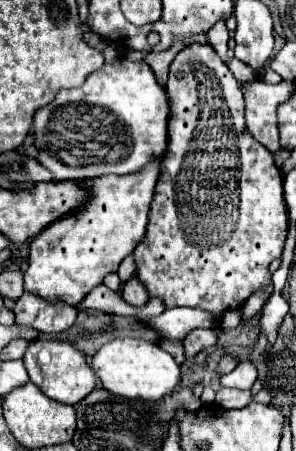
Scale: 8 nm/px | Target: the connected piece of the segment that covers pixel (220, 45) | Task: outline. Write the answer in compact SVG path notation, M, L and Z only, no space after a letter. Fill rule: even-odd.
M217 22L209 32L209 40L211 40L211 46L215 48L215 52L219 54L219 58L223 62L227 62L227 40L229 40L229 32L225 28L225 22Z

